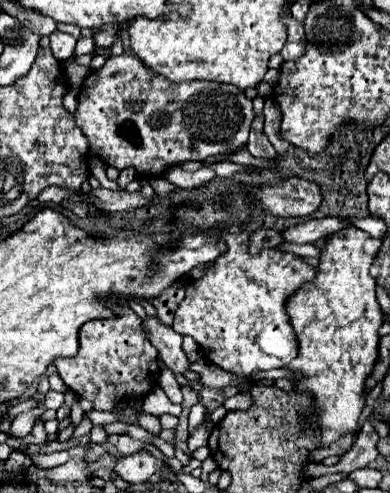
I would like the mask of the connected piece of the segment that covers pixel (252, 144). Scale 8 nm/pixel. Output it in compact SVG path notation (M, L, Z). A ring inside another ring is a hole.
M256 97L254 99L256 119L252 123L252 131L250 131L250 139L248 139L248 151L252 153L252 157L258 157L258 159L274 159L276 157L276 151L274 151L272 143L268 141L268 137L262 131L262 123L264 123L262 107L264 107L264 99Z

